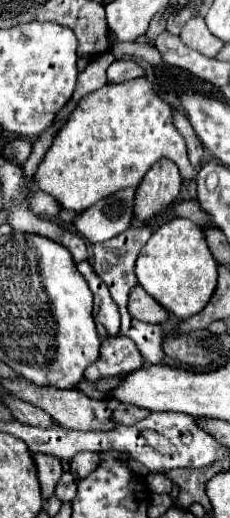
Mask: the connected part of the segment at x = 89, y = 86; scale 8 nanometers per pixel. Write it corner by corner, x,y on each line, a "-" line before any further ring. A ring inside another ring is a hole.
105,53
105,55
97,57
97,59
93,59
93,61
87,65
87,69
85,69
83,73
79,73
79,77
77,77
77,87
75,87
73,97
69,99
69,103
67,103
67,105
57,113
57,117
55,117
55,127
57,127
57,129
61,129
61,127
65,125
65,121
67,121
69,115
71,115
71,111
77,107
77,103
79,103
83,97
87,97
89,93
93,93
93,91
97,91
97,89
101,89
101,87
107,85
105,71
107,71
107,67
109,67
109,63
111,63
113,59
115,59
113,53

